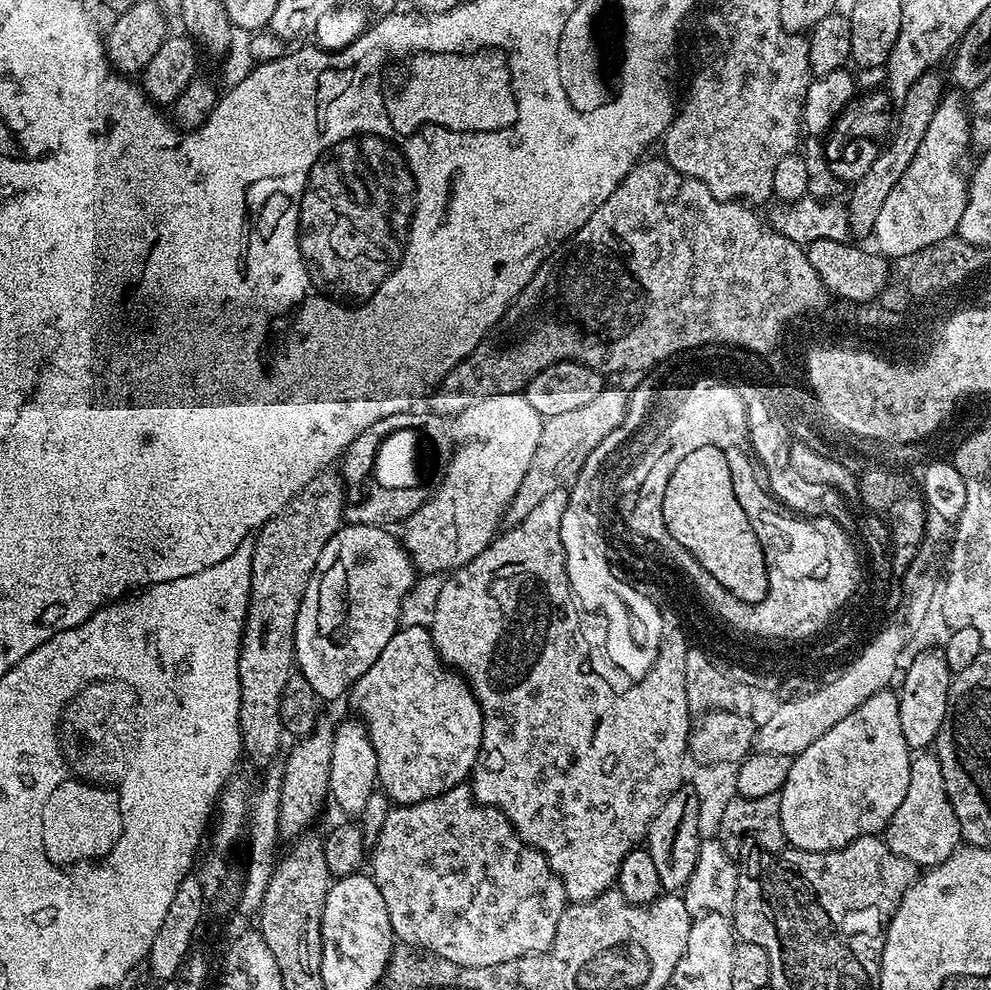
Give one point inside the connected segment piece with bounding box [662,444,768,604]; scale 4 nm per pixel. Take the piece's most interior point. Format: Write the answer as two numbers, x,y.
702,512

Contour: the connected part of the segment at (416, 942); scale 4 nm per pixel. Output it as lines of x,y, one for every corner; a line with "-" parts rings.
457,786
438,794
434,798
426,798
417,804
402,804
391,809
386,822
382,825
381,834
370,849
370,875
372,881
382,890
382,902
386,902
386,914
390,914
390,926
393,937
401,945
422,948
426,952
438,954
438,958
446,958
446,962
454,962
462,967
495,966
500,962
508,962
514,958
533,955
536,952
547,953
554,942
554,934
558,930
558,918
562,918
569,903
566,890
550,870
548,860
543,852
531,848
514,830
506,814
495,804
482,804
472,795
468,786

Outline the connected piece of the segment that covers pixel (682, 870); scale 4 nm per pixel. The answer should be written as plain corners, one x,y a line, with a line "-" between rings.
681,786
678,790
674,790
674,794
670,794
670,798
666,798
666,802
662,802
662,810
658,810
658,814
654,814
650,822
646,847
650,858
654,858
654,867
658,870
660,887
665,893
679,893
687,884
690,874
694,874
694,862
698,862
701,842
698,832
699,808
699,798
695,790
691,786

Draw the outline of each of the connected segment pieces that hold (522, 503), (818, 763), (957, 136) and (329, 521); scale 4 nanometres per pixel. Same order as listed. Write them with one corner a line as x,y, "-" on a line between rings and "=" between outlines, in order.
605,386
586,406
545,419
542,435
538,438
538,450
534,450
534,459
518,485
518,494
514,494
510,506
504,512
505,525
522,522
522,518
526,518
526,514
530,514
530,510
534,510
549,494
554,494
554,490
568,488
572,484
598,442
610,431
623,429
628,397
629,393
625,389
=
885,690
870,694
858,710
850,710
838,726
830,726
818,742
806,746
792,757
790,774
780,787
780,821
782,834
791,847
807,852
829,852
844,848
860,836
876,834
890,822
894,810
902,798
906,798
906,786
910,786
910,766
913,753
902,734
902,718
898,716
900,697
895,691
=
949,91
926,128
926,138
922,138
914,162
906,166
906,174
898,178
898,186
890,190
878,214
874,241
885,257
899,258
934,247
959,229
968,201
969,177
966,170
964,174
964,159
971,144
972,121
965,97
959,91
=
325,470
310,478
255,533
248,617
244,620
238,654
240,733
244,743
242,752
247,759
248,756
252,760
270,759
280,748
280,735
285,735
286,729
279,718
279,700
283,686
294,673
292,631
296,615
326,542
345,523
345,503
344,480
335,471

